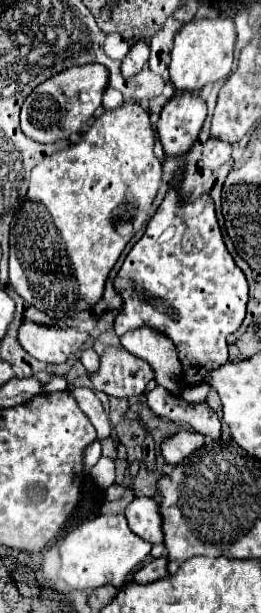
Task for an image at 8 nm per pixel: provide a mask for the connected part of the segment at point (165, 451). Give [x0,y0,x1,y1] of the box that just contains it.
[161,431,203,465]

